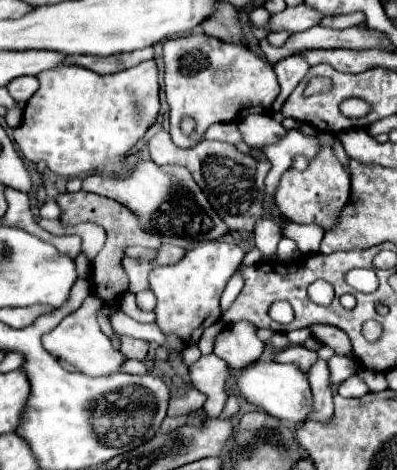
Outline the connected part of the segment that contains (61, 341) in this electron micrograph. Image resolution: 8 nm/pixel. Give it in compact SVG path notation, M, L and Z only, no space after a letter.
M90 294L84 300L84 304L78 308L78 312L68 314L54 330L50 330L48 334L42 336L42 344L52 356L74 364L80 372L90 374L90 376L120 372L120 366L124 362L124 356L112 348L110 338L104 336L100 330L100 324L96 318L96 312L100 310L100 306L102 306L102 298L98 298L96 294Z

